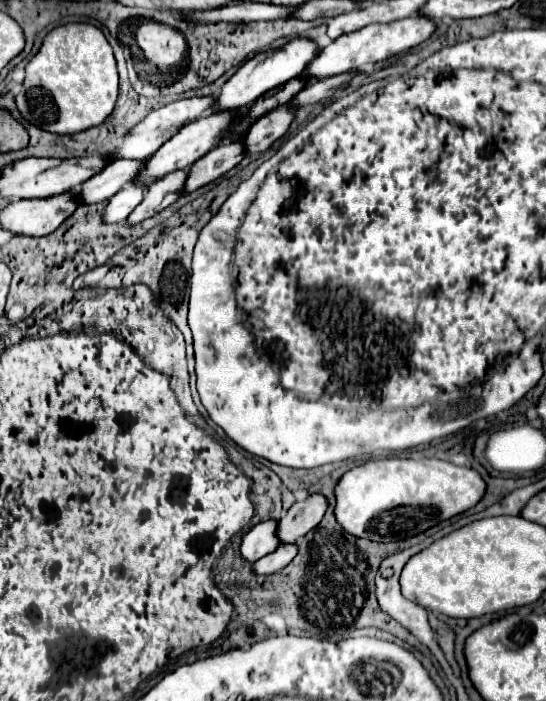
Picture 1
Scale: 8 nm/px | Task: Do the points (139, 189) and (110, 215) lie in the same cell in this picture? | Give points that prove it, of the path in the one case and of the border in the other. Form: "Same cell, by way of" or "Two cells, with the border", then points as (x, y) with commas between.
Same cell, by way of (122, 200)

